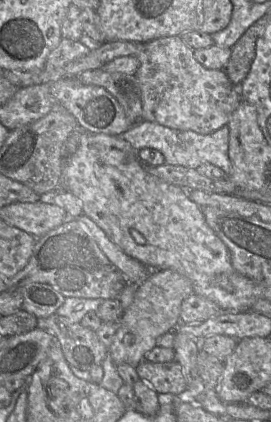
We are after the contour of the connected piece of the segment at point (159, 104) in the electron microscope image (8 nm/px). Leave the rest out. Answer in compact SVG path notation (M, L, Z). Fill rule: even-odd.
M179 36L161 37L138 44L140 66L135 74L141 91L144 121L165 127L210 134L227 126L242 97L224 70L206 69L194 57L194 50Z

